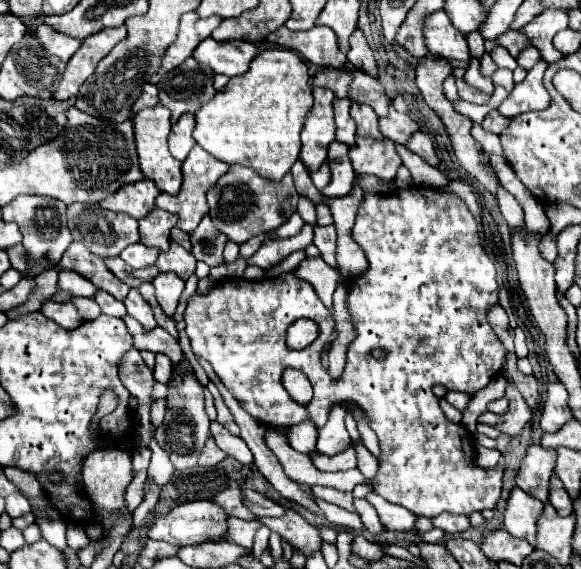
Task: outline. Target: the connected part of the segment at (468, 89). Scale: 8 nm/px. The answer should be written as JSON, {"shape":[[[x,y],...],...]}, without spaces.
{"shape":[[[457,80],[457,88],[459,88],[461,100],[467,100],[471,104],[489,104],[489,96],[485,92],[479,92],[477,88],[469,86],[465,80]]]}

